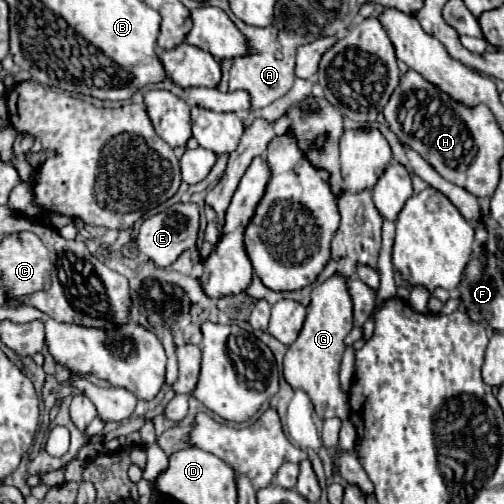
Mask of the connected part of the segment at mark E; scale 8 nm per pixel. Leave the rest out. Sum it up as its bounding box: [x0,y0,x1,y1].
[138,203,200,267]

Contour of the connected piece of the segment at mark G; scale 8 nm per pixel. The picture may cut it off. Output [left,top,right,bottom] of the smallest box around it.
[284,275,352,419]

